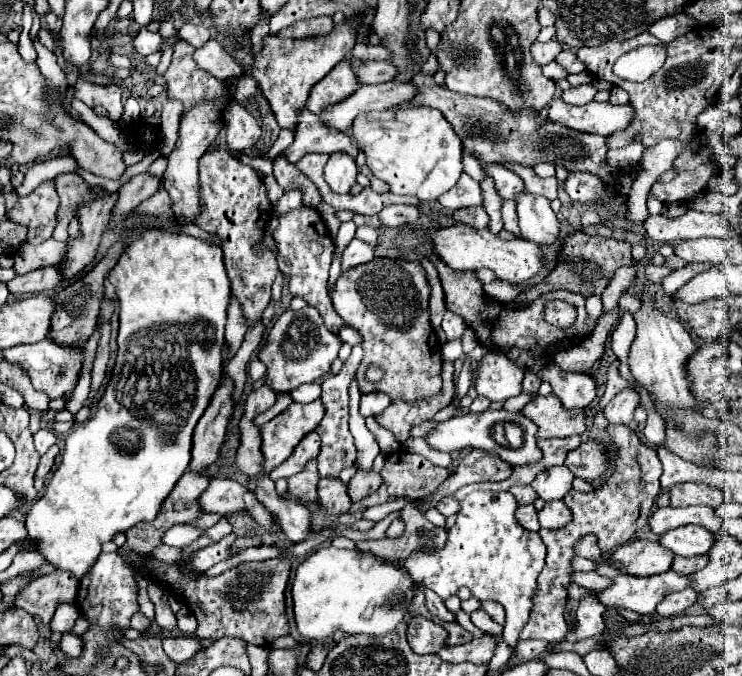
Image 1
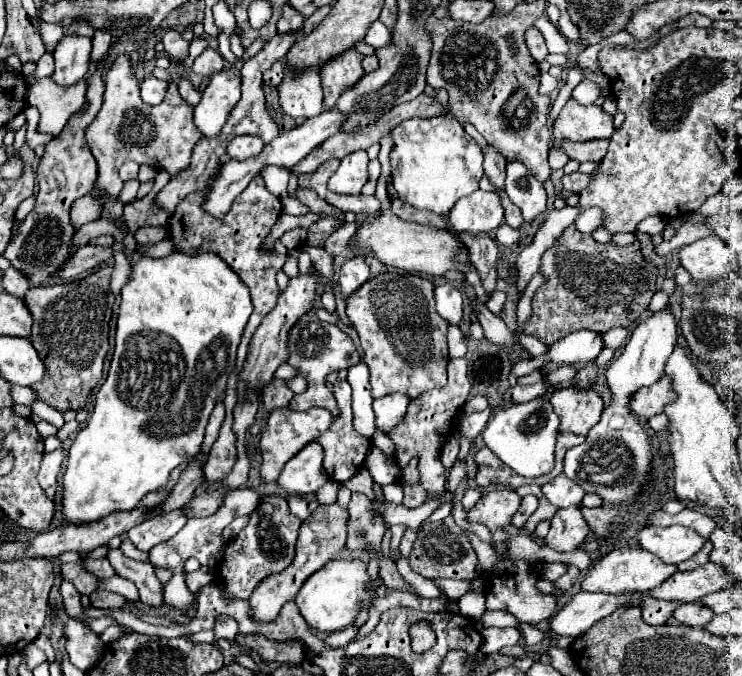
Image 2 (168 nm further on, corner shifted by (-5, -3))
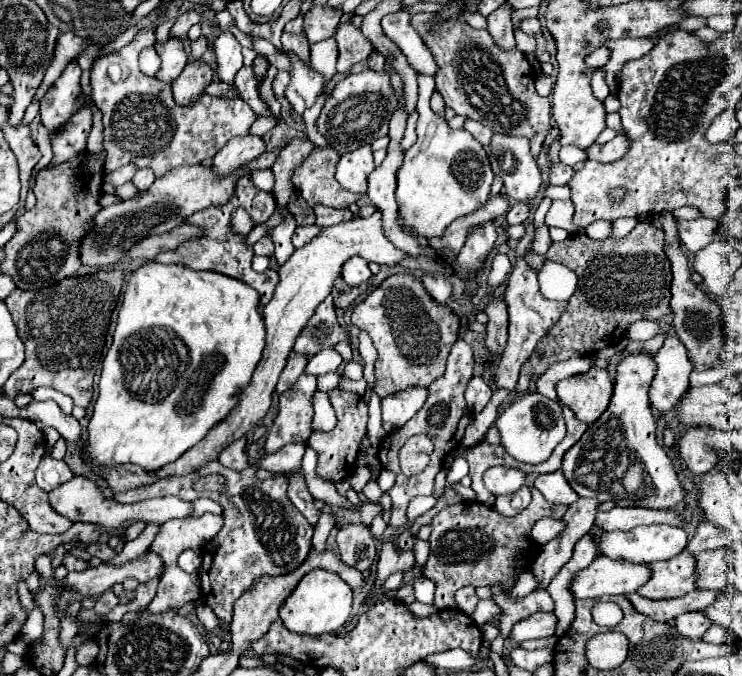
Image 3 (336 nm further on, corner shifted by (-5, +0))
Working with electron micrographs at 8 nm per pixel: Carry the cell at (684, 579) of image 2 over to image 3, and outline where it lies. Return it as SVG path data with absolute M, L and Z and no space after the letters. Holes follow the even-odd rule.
M684 550L670 562L652 562L652 578L638 590L640 596L650 600L678 598L696 590L696 558Z

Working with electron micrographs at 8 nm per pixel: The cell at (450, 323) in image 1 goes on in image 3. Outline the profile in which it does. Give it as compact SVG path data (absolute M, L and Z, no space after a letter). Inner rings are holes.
M422 276L422 282L436 302L446 304L452 298L452 284L444 276Z

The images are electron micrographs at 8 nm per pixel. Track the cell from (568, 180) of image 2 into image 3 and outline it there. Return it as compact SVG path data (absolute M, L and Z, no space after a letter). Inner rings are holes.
M554 164L550 170L550 184L556 186L566 186L574 176L574 168L566 166L566 164Z

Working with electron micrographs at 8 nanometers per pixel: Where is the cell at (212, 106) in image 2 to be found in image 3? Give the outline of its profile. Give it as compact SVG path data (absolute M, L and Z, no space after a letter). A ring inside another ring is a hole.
M224 30L218 40L214 42L216 52L216 76L220 82L226 82L228 86L234 84L234 76L242 66L242 46L236 42L236 38Z

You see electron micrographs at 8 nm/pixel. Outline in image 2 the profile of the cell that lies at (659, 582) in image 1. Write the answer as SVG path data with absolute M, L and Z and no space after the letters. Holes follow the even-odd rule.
M576 593L552 619L550 629L562 637L580 637L580 633L588 631L596 621L608 617L612 611L624 605L640 607L642 593L634 595L606 595L606 593Z

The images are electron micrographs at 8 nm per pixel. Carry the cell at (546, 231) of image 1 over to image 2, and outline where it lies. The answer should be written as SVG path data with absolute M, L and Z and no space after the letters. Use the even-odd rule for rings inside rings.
M506 161L506 193L510 201L520 207L526 221L546 211L546 191L522 161Z

